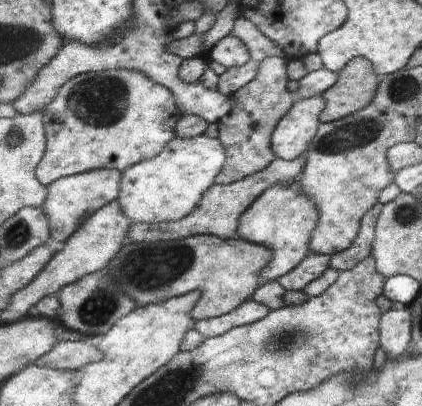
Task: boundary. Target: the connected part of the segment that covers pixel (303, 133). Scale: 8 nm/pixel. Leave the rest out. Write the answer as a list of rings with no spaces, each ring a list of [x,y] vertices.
[[[321,95],[296,100],[272,133],[272,149],[277,157],[290,161],[303,156],[316,136],[319,112],[323,112],[325,105]]]

